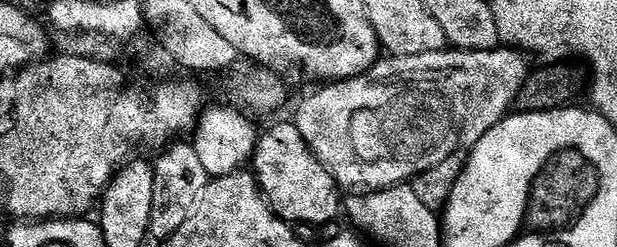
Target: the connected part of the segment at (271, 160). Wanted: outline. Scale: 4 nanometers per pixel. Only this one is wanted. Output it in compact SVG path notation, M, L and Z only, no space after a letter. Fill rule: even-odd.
M295 123L276 124L256 142L256 151L250 161L256 183L259 184L269 208L282 220L293 225L328 224L342 212L342 195L336 180L322 166L302 138Z

